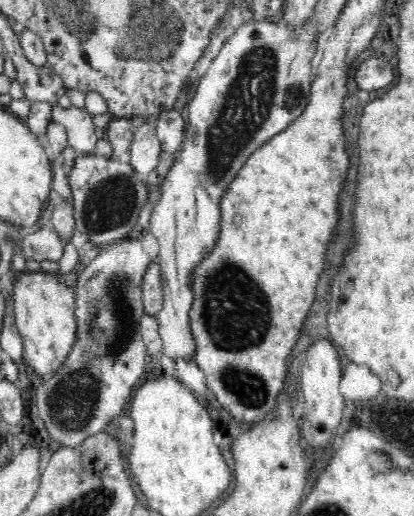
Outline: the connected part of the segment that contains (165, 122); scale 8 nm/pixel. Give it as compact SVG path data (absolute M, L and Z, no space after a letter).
M175 110L163 111L160 114L160 119L154 122L161 151L178 153L180 145L185 140L184 119L180 116L180 112Z

